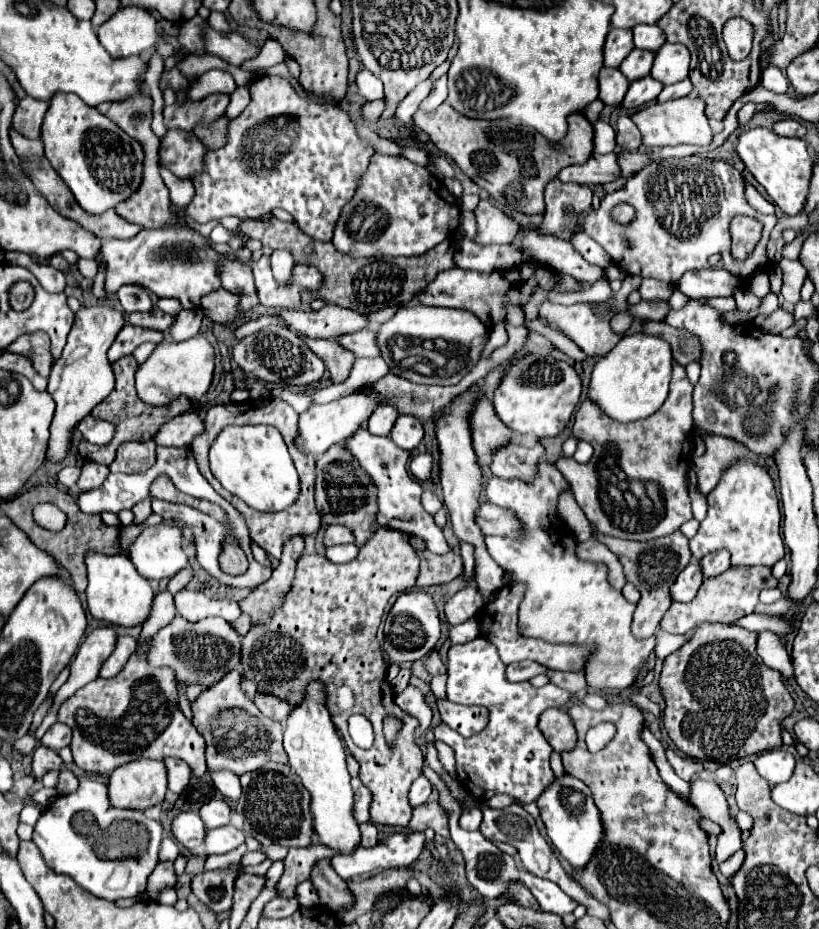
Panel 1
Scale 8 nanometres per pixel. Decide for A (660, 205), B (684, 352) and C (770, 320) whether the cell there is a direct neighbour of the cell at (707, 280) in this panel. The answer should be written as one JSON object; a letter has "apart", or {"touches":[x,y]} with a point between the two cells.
{"A":{"touches":[712,268]},"B":"apart","C":"apart"}

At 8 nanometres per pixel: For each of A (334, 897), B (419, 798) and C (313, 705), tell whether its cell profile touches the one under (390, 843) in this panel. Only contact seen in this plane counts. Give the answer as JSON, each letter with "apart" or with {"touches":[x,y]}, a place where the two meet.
{"A":{"touches":[336,871]},"B":"apart","C":{"touches":[349,853]}}

